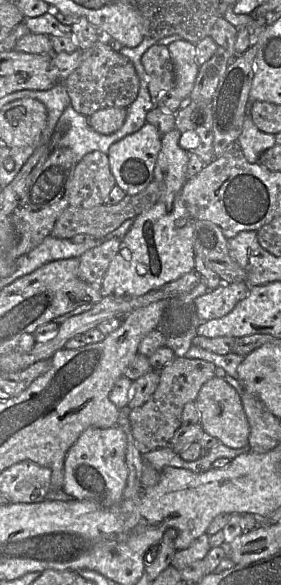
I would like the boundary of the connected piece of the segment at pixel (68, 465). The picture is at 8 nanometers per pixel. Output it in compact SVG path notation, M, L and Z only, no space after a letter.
M118 426L89 427L84 430L65 457L62 490L74 499L91 500L104 507L119 503L123 498L128 479L126 446L127 435Z

